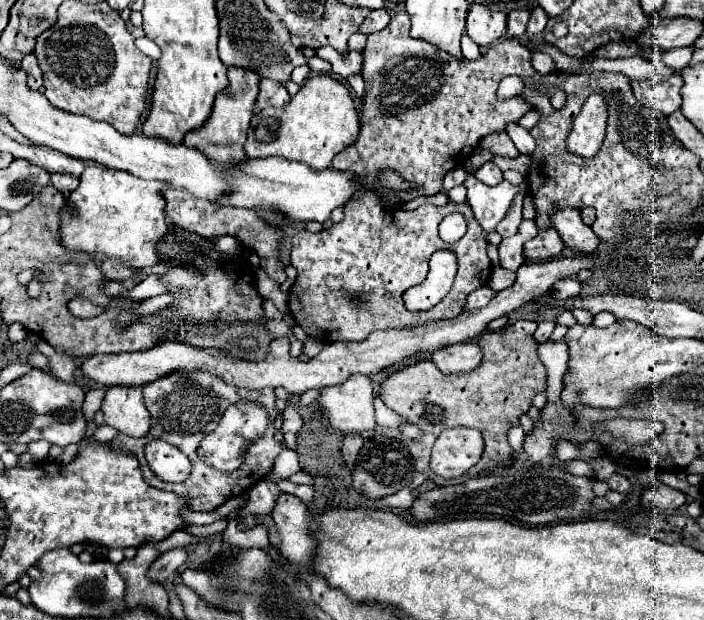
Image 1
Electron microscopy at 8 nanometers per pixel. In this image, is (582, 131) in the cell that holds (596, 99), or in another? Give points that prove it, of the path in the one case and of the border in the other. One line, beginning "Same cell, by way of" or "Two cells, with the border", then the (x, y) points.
Same cell, by way of (579, 127)

